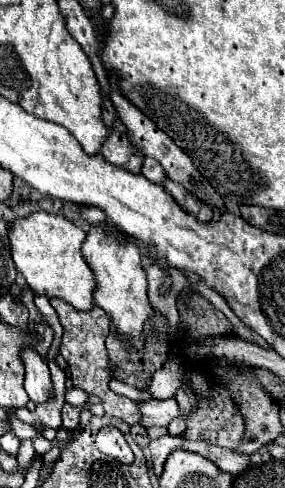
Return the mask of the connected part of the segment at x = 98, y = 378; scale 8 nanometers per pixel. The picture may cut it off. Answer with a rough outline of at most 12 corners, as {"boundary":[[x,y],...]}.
{"boundary":[[52,299],[60,355],[74,387],[98,395],[110,417],[136,425],[136,403],[108,389],[112,373],[100,307],[78,311]]}

